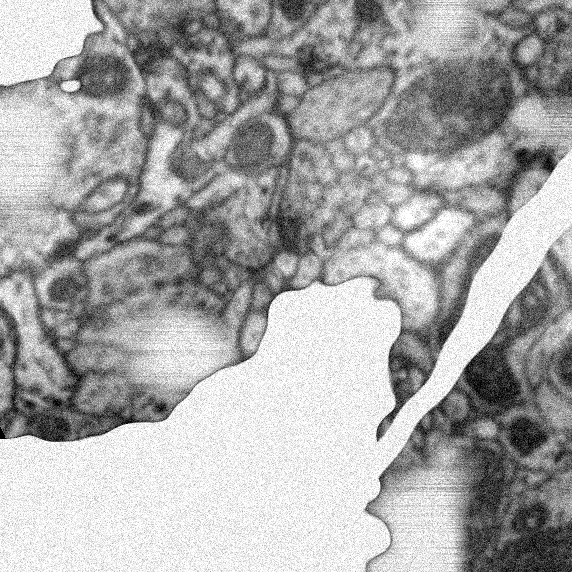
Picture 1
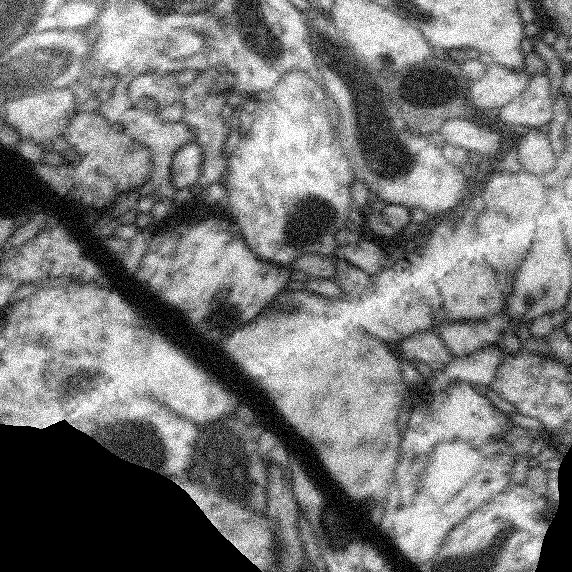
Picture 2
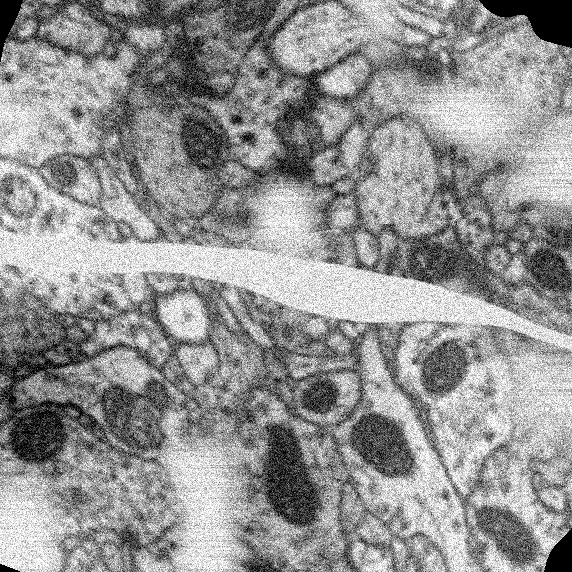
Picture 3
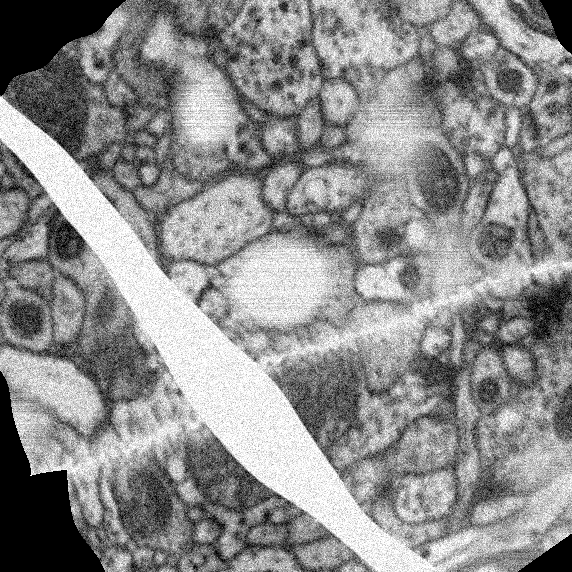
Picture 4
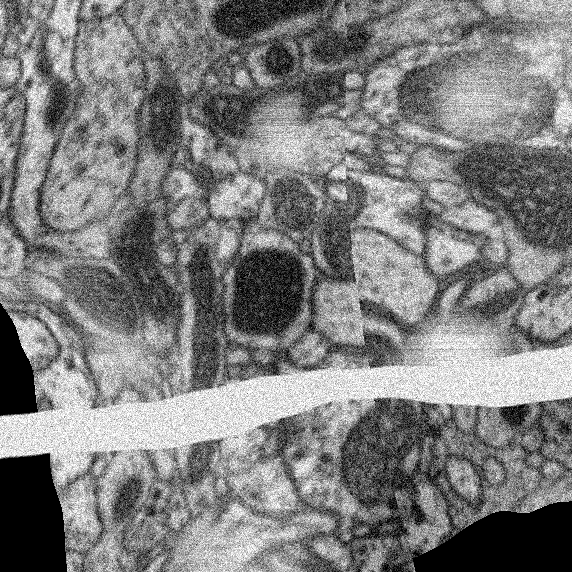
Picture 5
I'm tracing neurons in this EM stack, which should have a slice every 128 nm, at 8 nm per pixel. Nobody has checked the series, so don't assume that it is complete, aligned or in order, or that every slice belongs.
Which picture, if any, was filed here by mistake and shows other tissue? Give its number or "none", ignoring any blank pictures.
2

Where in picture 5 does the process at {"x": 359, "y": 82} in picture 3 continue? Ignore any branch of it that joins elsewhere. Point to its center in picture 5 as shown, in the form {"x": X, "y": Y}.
{"x": 453, "y": 250}

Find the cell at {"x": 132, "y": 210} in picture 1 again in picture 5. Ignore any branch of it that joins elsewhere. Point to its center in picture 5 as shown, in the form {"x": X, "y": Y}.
{"x": 242, "y": 195}

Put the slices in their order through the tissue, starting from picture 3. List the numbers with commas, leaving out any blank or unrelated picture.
3, 1, 4, 5

